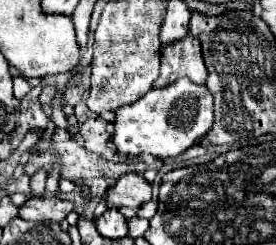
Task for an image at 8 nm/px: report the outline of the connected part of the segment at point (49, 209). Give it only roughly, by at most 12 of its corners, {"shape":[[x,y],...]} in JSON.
{"shape":[[27,199],[19,217],[59,223],[73,211],[67,199]]}

